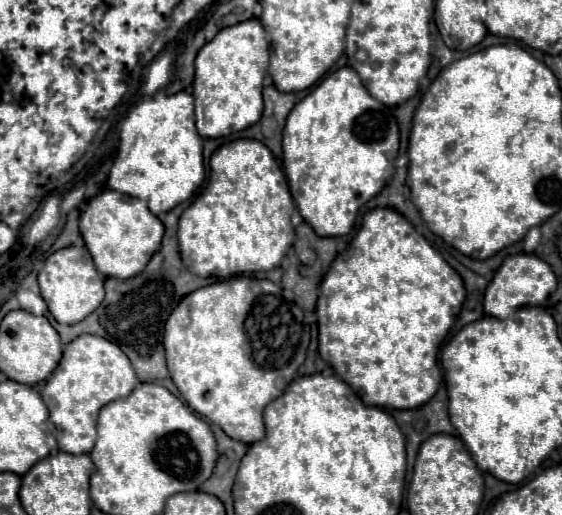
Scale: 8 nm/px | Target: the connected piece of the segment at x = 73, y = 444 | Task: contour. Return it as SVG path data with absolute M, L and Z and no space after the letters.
M80 335L68 343L60 365L40 393L50 411L50 421L56 425L58 447L74 455L90 453L96 443L98 411L110 401L126 399L136 385L132 363L116 343L98 335Z

